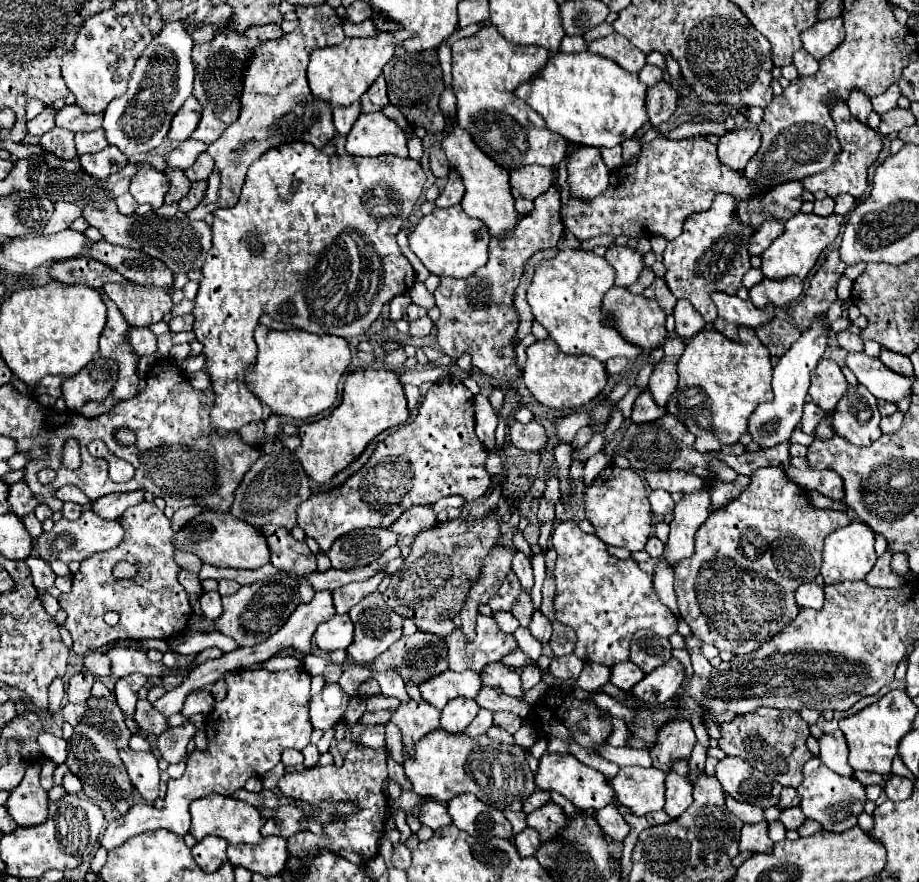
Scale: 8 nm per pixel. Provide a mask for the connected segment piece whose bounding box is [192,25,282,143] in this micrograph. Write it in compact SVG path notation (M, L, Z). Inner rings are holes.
M262 25L262 27L250 27L244 35L236 35L234 31L222 31L218 35L218 47L214 43L202 45L194 49L192 61L196 67L196 79L194 79L194 95L200 99L204 111L202 121L198 129L192 133L194 139L214 143L220 133L238 119L240 113L240 75L244 73L244 63L248 61L248 55L252 55L252 47L256 47L258 41L266 39L278 39L282 35L280 25ZM214 51L218 51L218 57L214 57Z

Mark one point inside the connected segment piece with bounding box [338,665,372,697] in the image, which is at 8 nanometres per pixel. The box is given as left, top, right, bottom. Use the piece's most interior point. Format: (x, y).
(351, 678)

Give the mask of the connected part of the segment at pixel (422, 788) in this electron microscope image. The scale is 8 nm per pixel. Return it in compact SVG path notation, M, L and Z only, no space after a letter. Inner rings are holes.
M436 729L416 743L414 757L404 759L404 773L420 797L448 803L456 795L474 793L480 801L494 809L518 813L522 811L522 803L536 791L534 775L526 759L528 753L530 751L520 745L500 745L490 741L486 735L470 739Z

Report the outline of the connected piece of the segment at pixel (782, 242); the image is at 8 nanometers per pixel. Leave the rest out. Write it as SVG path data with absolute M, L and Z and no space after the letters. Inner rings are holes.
M796 213L792 219L786 221L786 231L772 241L772 245L762 253L762 271L768 279L786 279L786 277L800 277L804 279L810 269L816 265L820 253L838 237L840 225L844 217L840 215L828 215L828 217L818 217L814 213Z

